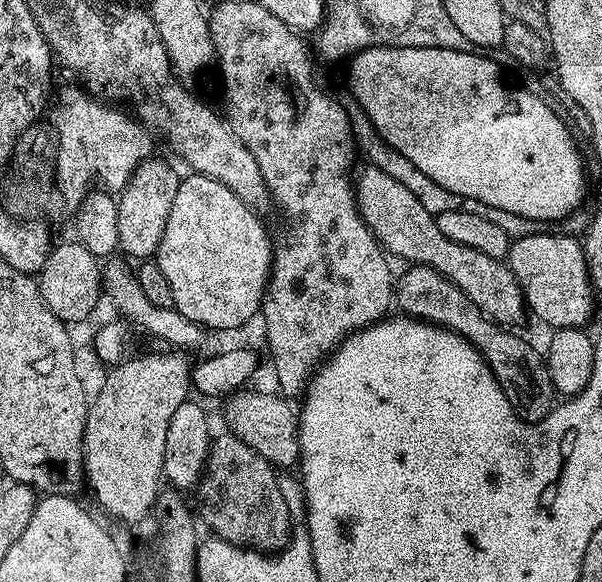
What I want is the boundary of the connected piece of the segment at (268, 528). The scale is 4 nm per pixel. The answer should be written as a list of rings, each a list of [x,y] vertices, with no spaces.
[[[227,433],[227,435],[221,435],[212,440],[209,444],[209,458],[205,461],[205,466],[203,468],[203,474],[201,477],[201,482],[197,484],[195,488],[195,494],[197,494],[197,499],[201,502],[201,515],[199,511],[199,519],[202,524],[206,523],[210,527],[212,534],[218,539],[226,539],[228,543],[238,543],[239,546],[246,549],[256,549],[258,551],[263,551],[266,553],[276,553],[289,542],[291,538],[291,532],[295,526],[294,520],[291,518],[289,510],[287,509],[287,501],[283,501],[283,493],[279,491],[279,481],[277,480],[278,472],[272,463],[260,456],[259,453],[251,447],[250,444],[245,443],[234,433]]]

